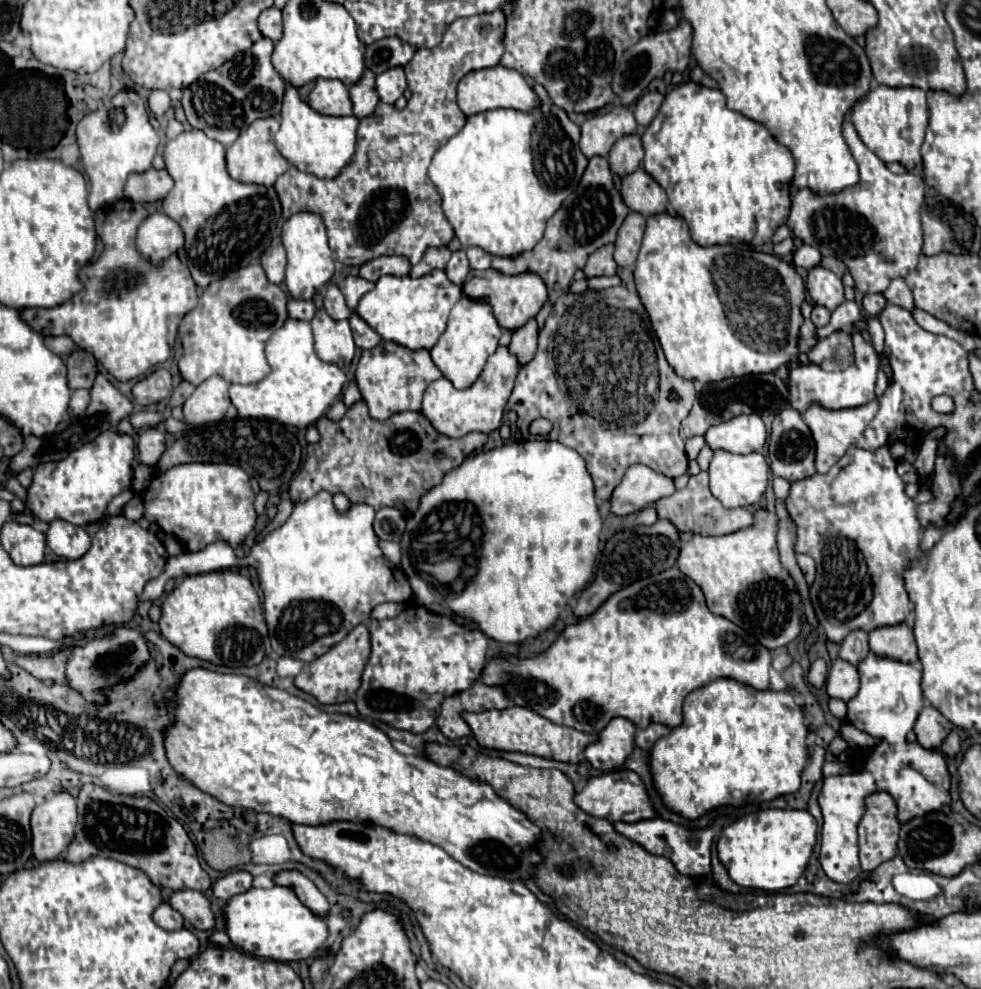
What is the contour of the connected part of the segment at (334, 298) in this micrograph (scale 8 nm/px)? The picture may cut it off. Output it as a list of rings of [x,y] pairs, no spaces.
[[[328,284],[326,286],[324,308],[330,314],[330,318],[334,318],[334,320],[348,320],[352,316],[352,310],[346,306],[346,300],[344,300],[344,296],[338,290],[336,284]]]

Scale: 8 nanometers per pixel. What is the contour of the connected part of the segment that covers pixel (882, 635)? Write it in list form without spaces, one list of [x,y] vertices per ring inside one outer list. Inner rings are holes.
[[[906,624],[876,628],[870,632],[870,652],[878,658],[892,658],[898,662],[916,664],[916,642]]]

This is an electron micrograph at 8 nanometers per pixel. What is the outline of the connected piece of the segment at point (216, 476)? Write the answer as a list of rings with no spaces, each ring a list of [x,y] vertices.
[[[180,464],[154,476],[148,486],[144,518],[156,522],[166,534],[174,534],[190,552],[202,550],[216,540],[226,540],[236,548],[256,524],[256,494],[252,492],[248,474],[238,466]]]

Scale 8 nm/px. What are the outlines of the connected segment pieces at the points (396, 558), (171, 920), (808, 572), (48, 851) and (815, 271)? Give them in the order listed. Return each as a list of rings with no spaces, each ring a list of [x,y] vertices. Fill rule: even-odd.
[[[380,540],[380,550],[384,552],[384,556],[390,560],[390,562],[400,562],[400,546],[396,542],[386,542],[386,540]]]
[[[162,902],[154,910],[154,922],[164,930],[180,930],[182,928],[182,916],[168,902]]]
[[[802,556],[802,558],[798,558],[798,566],[800,566],[800,570],[804,572],[804,578],[806,578],[806,582],[808,582],[808,584],[812,584],[812,580],[814,580],[814,574],[816,574],[812,558],[808,558],[808,556]]]
[[[60,792],[32,812],[32,848],[40,862],[60,858],[74,840],[76,800]]]
[[[816,266],[810,270],[806,288],[808,288],[808,294],[814,300],[814,304],[826,306],[828,310],[836,310],[844,302],[842,280],[834,272],[830,272],[822,266]]]

